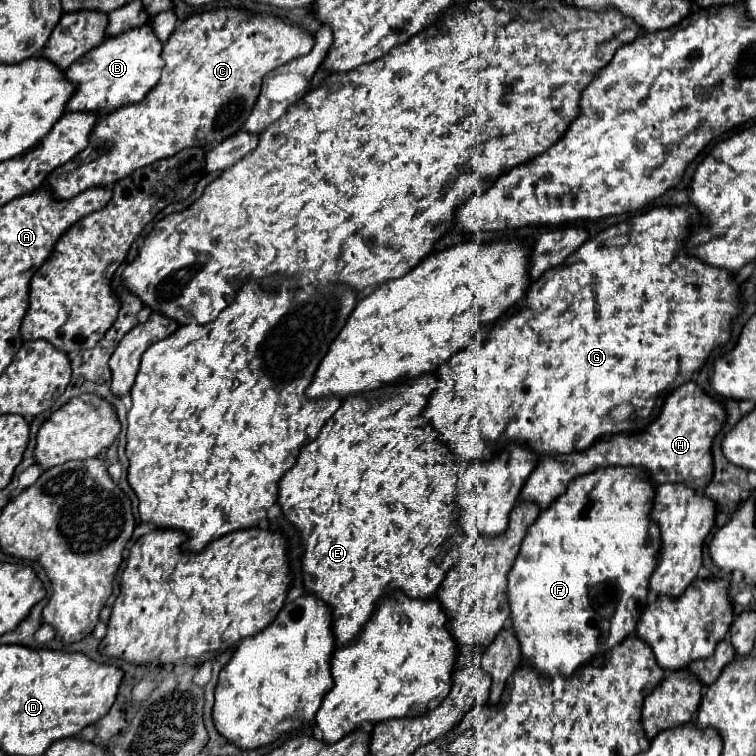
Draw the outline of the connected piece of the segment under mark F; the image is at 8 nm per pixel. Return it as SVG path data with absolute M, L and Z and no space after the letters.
M619 466L599 468L599 470L591 472L591 474L575 478L567 486L567 492L563 496L559 496L547 510L543 510L539 514L539 518L535 520L535 524L529 528L527 538L521 544L519 556L517 556L517 560L515 560L515 564L513 564L511 572L509 572L507 600L509 600L509 610L511 610L511 624L513 624L515 636L517 636L519 646L521 646L521 656L541 676L559 678L559 680L569 678L583 664L587 664L593 656L611 650L615 644L623 642L627 636L633 634L635 620L639 620L641 610L647 606L649 576L651 576L651 572L653 572L653 568L657 564L657 552L659 552L659 528L649 520L649 510L653 506L653 496L655 496L655 488L647 482L647 476L643 474L643 470L637 470L637 468L619 468Z

